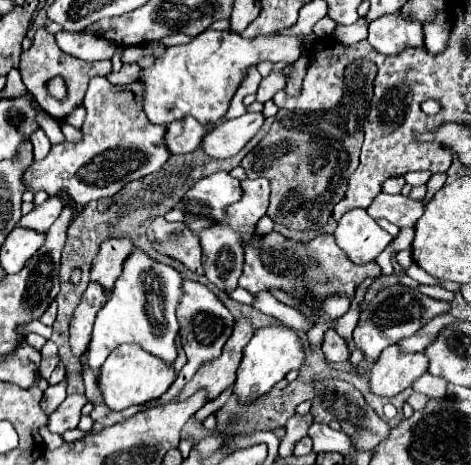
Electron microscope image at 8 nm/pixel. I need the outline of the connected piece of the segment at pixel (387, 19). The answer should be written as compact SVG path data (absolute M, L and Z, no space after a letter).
M402 12L380 16L370 24L368 42L382 54L398 54L406 46L424 46L422 24L412 16L402 16Z

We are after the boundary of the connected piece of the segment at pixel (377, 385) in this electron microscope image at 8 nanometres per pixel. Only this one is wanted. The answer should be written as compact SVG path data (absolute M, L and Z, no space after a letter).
M398 346L382 350L370 372L370 392L392 398L406 390L416 378L426 374L426 356L422 352L402 354Z

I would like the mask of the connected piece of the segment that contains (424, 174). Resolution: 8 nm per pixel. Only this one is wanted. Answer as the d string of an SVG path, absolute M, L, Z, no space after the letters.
M415 171L404 175L404 178L406 183L409 183L412 187L418 187L426 184L431 176L432 173L428 171Z

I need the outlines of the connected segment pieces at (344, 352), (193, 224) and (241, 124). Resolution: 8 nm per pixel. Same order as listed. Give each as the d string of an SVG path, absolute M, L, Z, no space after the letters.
M328 330L328 332L324 334L322 350L324 350L328 362L344 362L344 360L348 360L348 356L350 356L350 350L348 350L346 340L344 340L336 330Z
M216 172L198 180L164 218L168 222L184 222L192 232L200 232L222 218L224 208L238 202L240 196L240 182L228 172Z
M246 112L240 118L222 120L218 128L210 130L202 138L200 148L210 158L216 158L216 160L230 158L230 156L238 154L246 146L246 142L258 132L262 122L264 122L264 118L262 118L260 112L258 114Z

